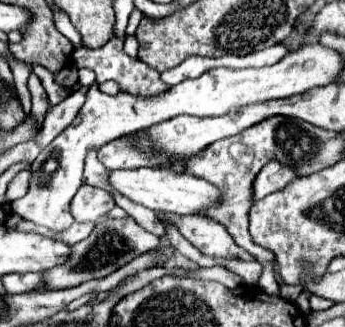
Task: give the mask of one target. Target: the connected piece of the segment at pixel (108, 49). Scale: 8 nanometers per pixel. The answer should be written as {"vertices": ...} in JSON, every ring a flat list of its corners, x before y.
{"vertices":[[111,38,103,48,89,50,89,48,79,48,73,52,73,64,77,68,87,66,97,74,97,80,115,80,123,92,129,94,159,94,159,90,167,90,167,86,159,80,159,72,141,62,139,58,131,58,123,50,123,40]]}

